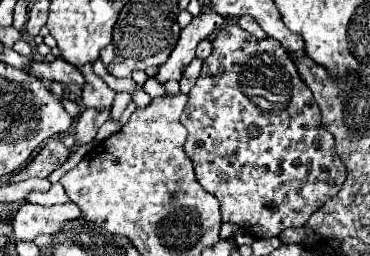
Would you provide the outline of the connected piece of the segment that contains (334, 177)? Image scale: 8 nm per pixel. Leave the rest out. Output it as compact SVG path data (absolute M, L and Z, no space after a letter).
M239 25L221 27L213 37L213 53L205 59L203 71L201 71L195 87L189 93L189 103L187 103L187 107L181 115L181 123L189 131L185 151L187 151L189 159L193 161L197 181L203 185L205 191L213 193L219 199L223 221L231 221L231 223L239 225L241 229L245 229L255 239L269 239L269 237L281 235L289 227L303 227L307 223L307 219L311 217L311 213L317 211L329 197L337 195L339 187L343 185L343 179L345 179L347 171L345 171L345 167L343 167L343 163L341 163L341 159L335 151L333 135L327 131L327 127L321 121L321 111L319 111L319 107L317 107L317 103L311 95L311 89L299 77L297 67L291 61L291 57L287 55L287 51L283 51L283 45L279 41L271 39L271 37L259 41L253 35L249 35L247 31L243 31Z

